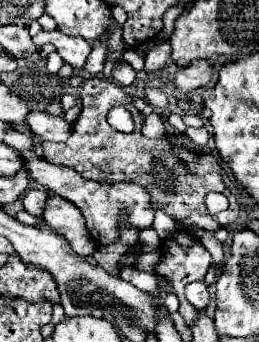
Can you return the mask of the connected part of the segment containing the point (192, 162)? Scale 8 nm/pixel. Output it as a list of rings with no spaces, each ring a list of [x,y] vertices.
[[[89,78],[83,84],[81,98],[83,98],[83,110],[71,126],[73,136],[69,136],[69,140],[65,142],[43,142],[45,160],[59,164],[59,166],[69,166],[87,180],[107,180],[107,182],[131,180],[147,188],[153,196],[153,206],[163,208],[177,222],[185,220],[191,214],[191,210],[209,212],[205,206],[205,196],[209,192],[221,192],[229,198],[229,208],[225,212],[213,214],[215,222],[219,222],[221,226],[229,226],[239,218],[239,202],[225,188],[221,166],[213,154],[197,154],[191,150],[183,150],[173,144],[175,140],[173,136],[165,136],[159,140],[147,140],[137,132],[133,134],[115,132],[105,120],[107,112],[113,106],[125,106],[133,114],[135,130],[141,128],[143,114],[133,106],[131,94],[115,86],[109,78]]]

